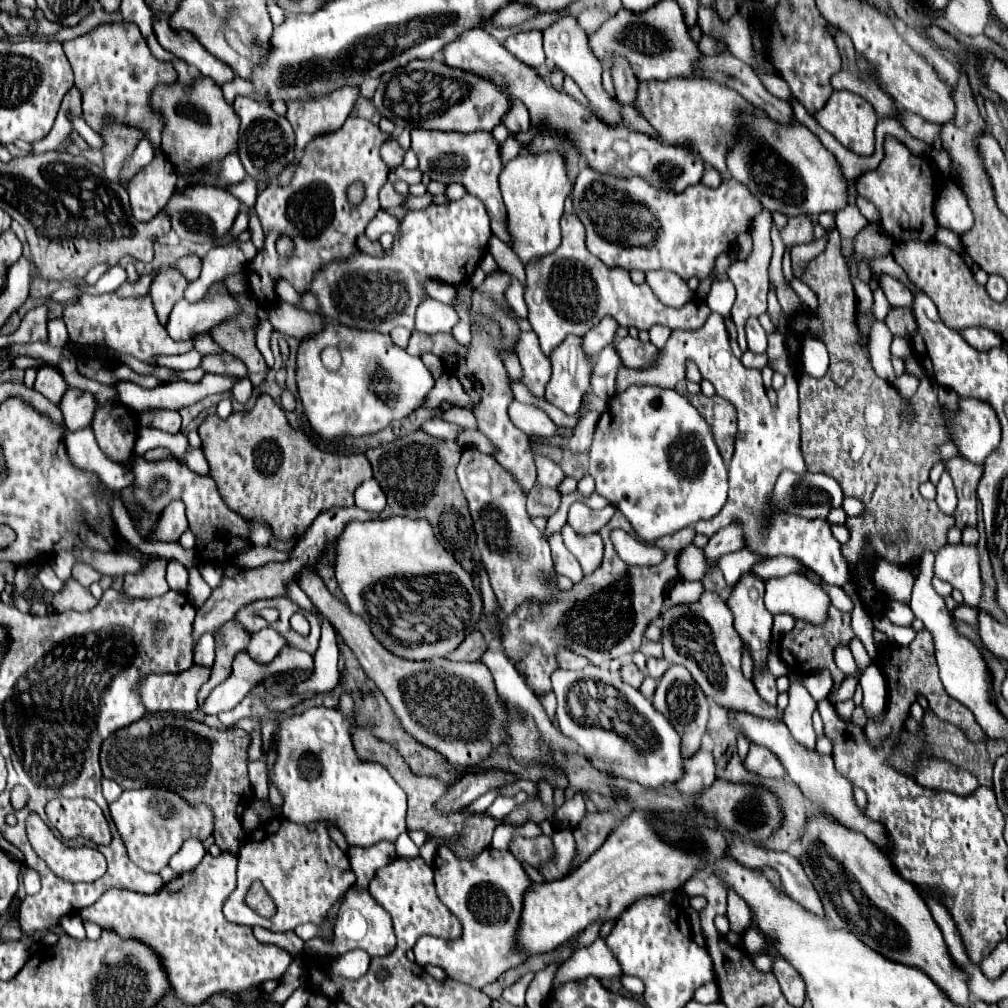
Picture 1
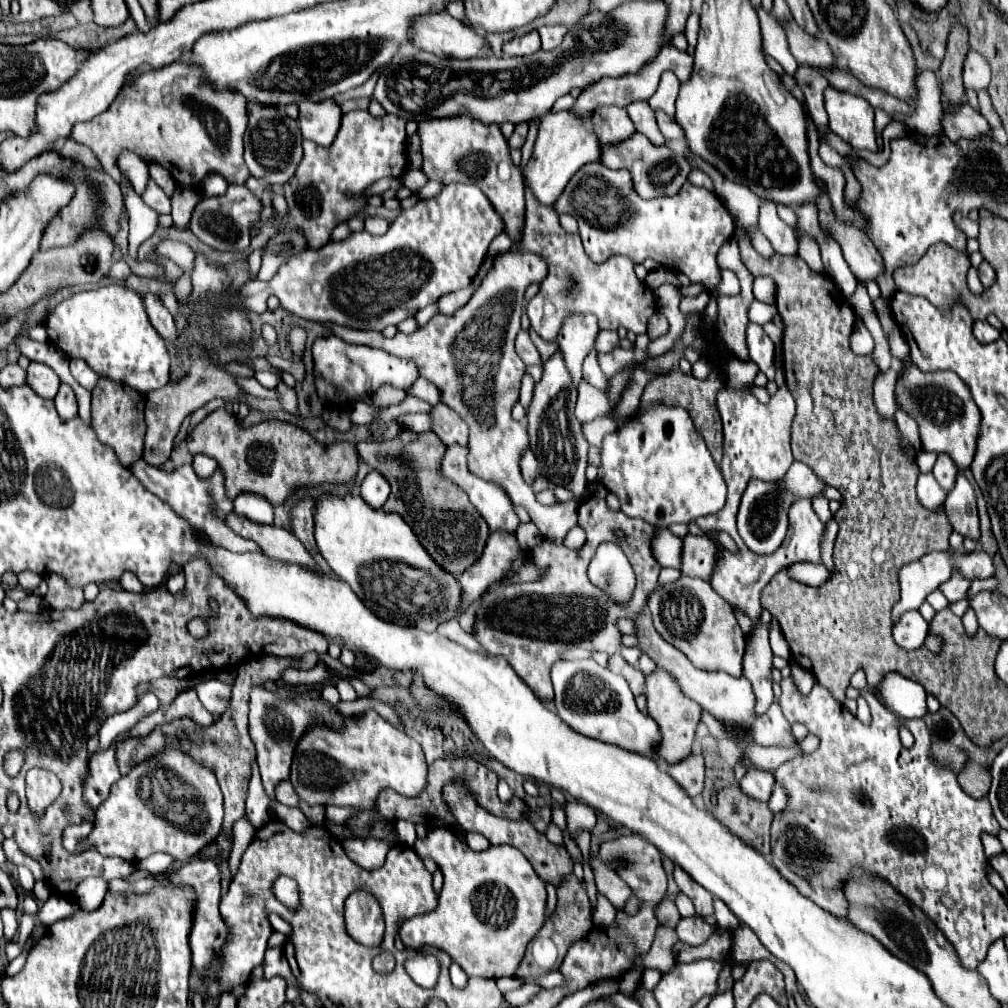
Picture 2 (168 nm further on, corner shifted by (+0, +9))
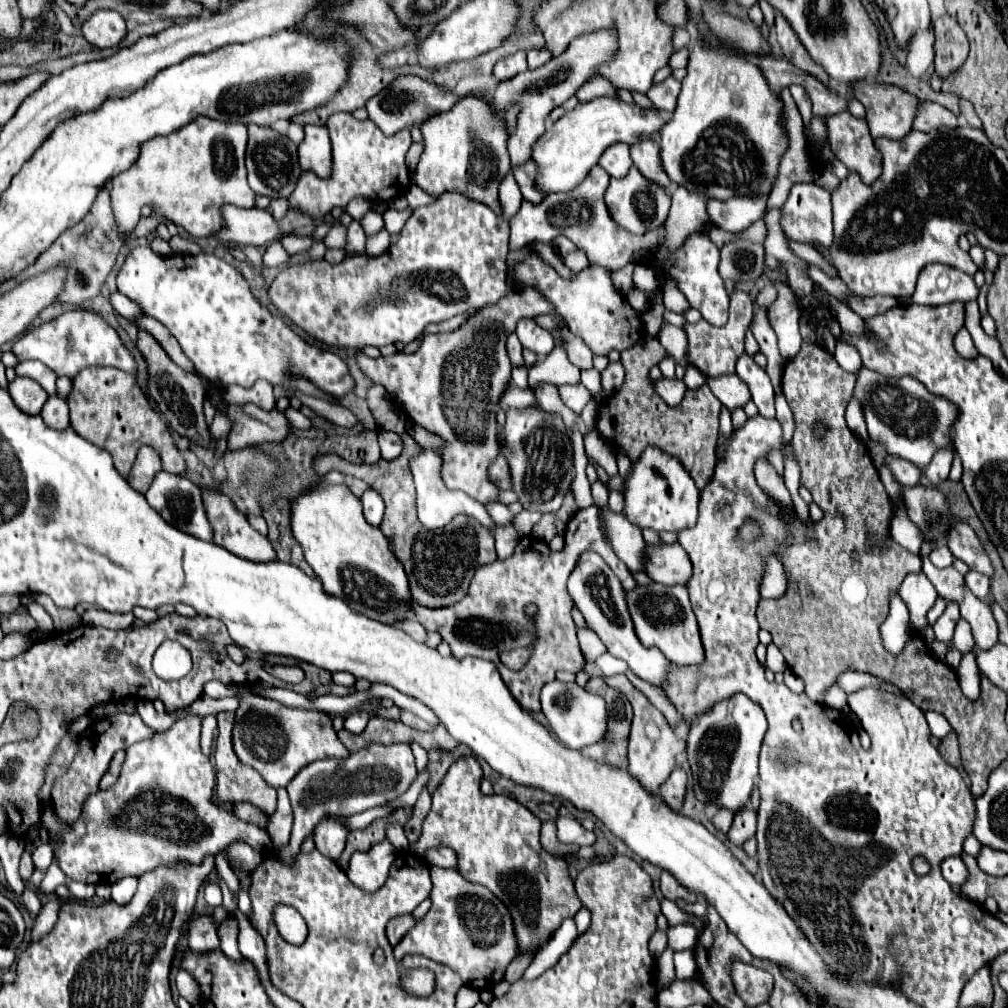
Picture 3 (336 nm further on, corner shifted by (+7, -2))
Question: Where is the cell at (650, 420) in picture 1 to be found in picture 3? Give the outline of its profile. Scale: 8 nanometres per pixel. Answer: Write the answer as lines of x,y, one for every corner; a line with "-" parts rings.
647,446
641,456
633,460
631,472
623,484
623,498
623,514
641,530
651,528
655,532
681,532
695,526
699,520
701,492
697,490
689,470
677,456
657,446

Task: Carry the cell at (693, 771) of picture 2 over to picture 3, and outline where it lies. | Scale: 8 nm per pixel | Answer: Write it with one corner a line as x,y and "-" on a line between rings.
675,768
671,776
661,784
659,794
665,798
665,802
669,802
669,806
673,806
673,810
679,810
687,794
687,772
683,768

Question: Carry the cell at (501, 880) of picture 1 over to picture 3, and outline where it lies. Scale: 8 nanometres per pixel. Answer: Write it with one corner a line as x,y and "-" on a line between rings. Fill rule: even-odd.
429,866
433,906
425,918
411,928
395,946
395,958
421,954
455,970
473,990
493,990
503,978
511,960
517,956
517,934
507,906
485,886
473,884
457,868
-
469,900
469,912
461,912
461,902

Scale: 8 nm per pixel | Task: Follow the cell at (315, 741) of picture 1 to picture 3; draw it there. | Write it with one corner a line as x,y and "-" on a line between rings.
367,744
365,748
357,750
357,758
349,756
347,762
339,762
337,758
323,758
307,764
299,770
299,774
289,782
287,792
295,812
295,824
289,846
279,850
278,858
289,862
293,854
299,852
301,842
313,828
321,822
325,814
339,814
339,816
353,816
367,808
381,806
387,800
397,798
403,794
417,776
415,758
411,754
409,744

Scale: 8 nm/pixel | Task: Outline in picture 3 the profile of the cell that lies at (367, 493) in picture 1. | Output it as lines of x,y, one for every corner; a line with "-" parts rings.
365,490
363,496
361,496
361,504
363,504
363,514
365,514
365,520
373,526
379,526
381,524
381,518
383,518
383,510
385,510
385,502
383,498
373,490

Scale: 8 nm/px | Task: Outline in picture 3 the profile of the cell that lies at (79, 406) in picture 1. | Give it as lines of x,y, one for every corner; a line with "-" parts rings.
49,396
49,400
45,402
41,410
41,418
45,420
47,426
55,430
65,430
69,426
69,408
67,408
65,398

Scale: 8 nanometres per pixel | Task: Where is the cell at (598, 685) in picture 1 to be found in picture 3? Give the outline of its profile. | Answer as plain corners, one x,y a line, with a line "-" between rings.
561,680
547,682
541,688
541,710
545,712
555,736
573,750
581,750
585,746
603,742
607,736
609,712
605,700
575,682
567,682
567,684

